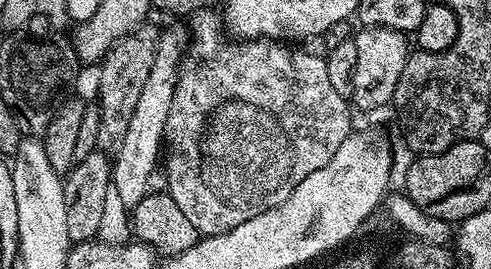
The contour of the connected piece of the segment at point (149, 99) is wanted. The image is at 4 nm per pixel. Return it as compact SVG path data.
M172 25L161 32L158 39L158 51L154 55L154 67L146 79L146 87L142 87L138 104L134 106L134 119L126 131L122 147L115 153L112 161L112 187L118 191L122 203L131 210L150 191L148 185L152 181L152 172L158 169L158 162L162 157L164 145L164 128L166 119L170 119L170 109L174 103L174 91L178 87L180 65L184 61L184 54L188 51L190 33L187 28Z

